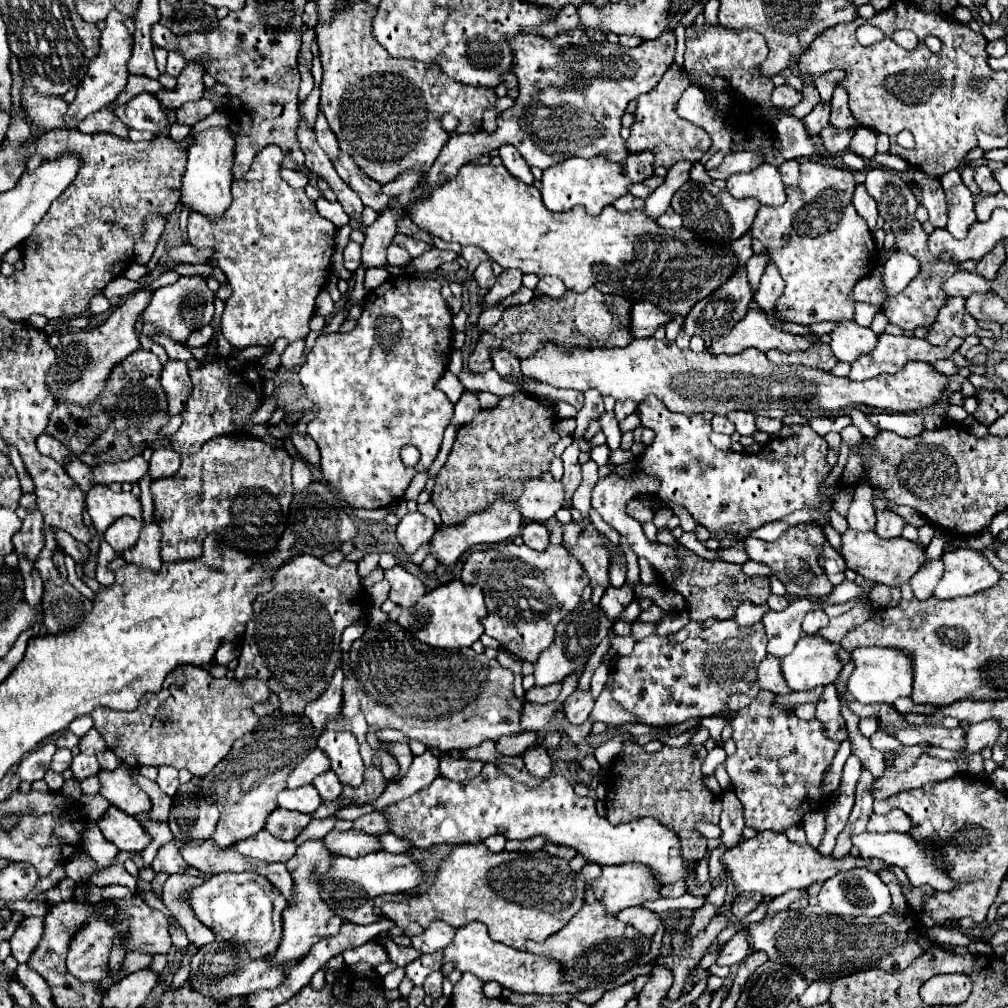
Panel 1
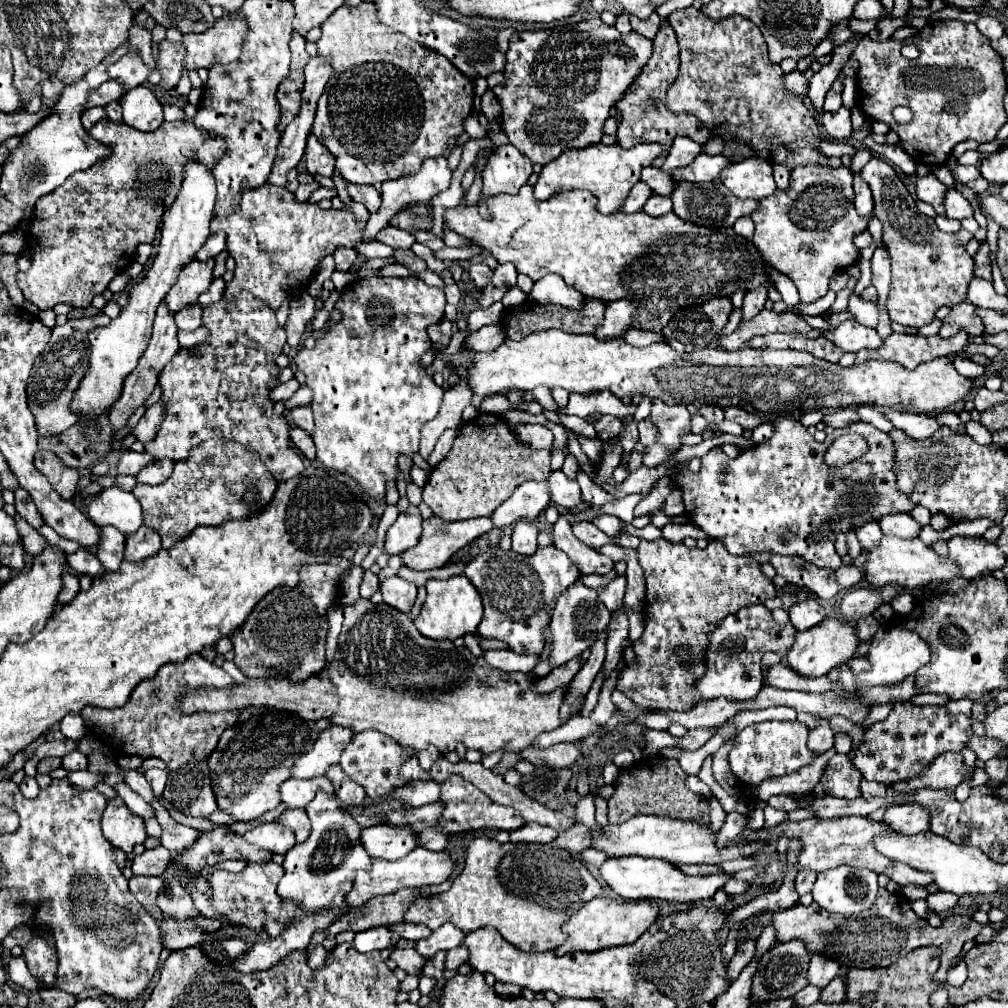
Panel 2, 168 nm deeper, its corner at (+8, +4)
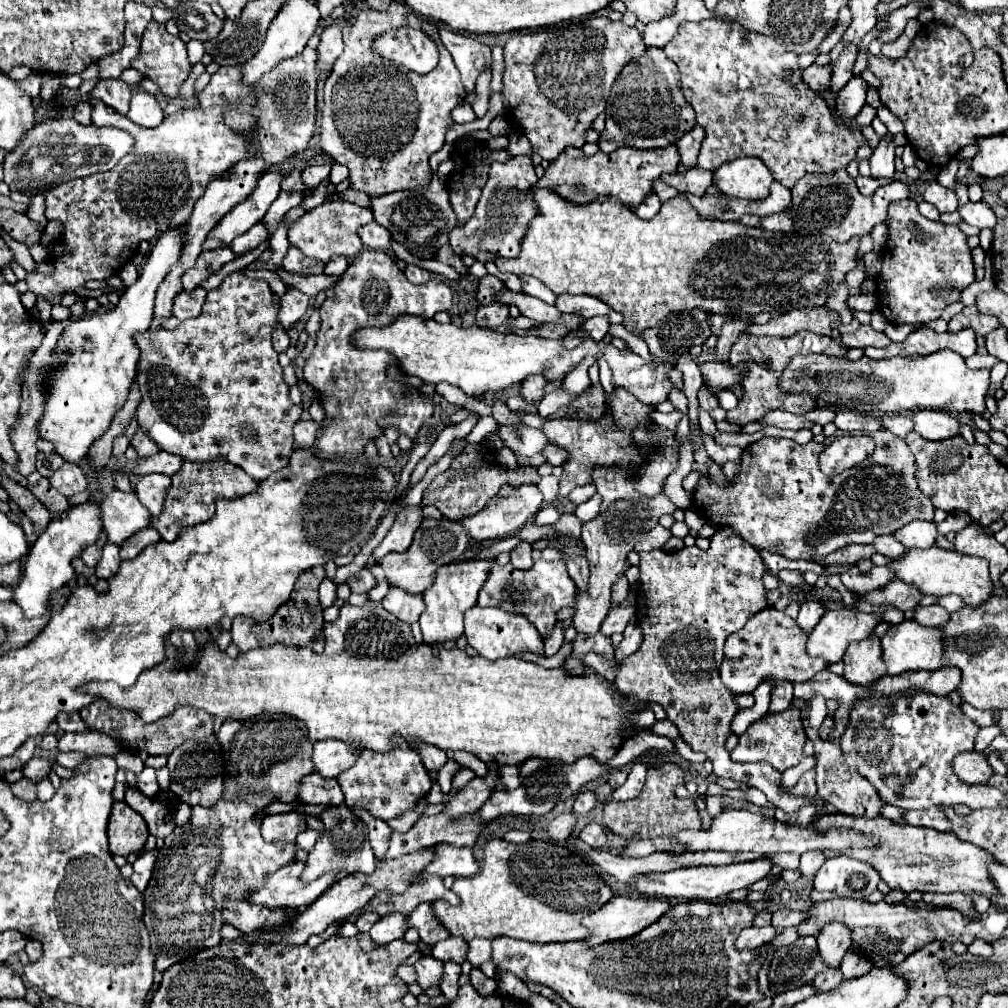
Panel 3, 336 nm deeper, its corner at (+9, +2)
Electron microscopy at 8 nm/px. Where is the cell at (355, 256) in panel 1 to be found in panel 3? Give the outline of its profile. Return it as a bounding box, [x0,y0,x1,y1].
[325,256,349,276]

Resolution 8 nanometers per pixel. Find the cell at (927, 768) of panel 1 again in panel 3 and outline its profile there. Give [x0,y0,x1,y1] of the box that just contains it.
[953,750,993,784]

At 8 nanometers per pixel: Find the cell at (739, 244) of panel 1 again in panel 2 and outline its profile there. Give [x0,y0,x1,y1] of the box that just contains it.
[734,216,754,238]

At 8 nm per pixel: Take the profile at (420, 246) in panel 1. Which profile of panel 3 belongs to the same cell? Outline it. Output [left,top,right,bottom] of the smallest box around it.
[359,222,391,252]

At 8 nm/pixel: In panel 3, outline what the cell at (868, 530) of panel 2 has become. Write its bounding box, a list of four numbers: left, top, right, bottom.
[873,536,905,560]

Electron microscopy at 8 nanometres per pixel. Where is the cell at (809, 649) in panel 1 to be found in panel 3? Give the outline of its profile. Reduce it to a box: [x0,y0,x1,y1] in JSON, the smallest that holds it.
[807,608,881,664]

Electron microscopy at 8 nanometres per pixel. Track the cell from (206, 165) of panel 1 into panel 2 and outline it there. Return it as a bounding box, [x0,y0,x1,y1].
[70,160,216,422]

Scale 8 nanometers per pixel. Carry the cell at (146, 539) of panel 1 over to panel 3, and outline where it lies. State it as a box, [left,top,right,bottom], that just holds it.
[121,526,161,560]

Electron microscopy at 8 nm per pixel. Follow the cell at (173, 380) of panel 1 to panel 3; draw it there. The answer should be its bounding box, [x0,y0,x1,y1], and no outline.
[131,428,159,458]

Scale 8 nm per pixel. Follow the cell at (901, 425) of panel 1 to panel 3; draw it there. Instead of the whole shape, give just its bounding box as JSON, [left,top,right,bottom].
[911,410,959,440]

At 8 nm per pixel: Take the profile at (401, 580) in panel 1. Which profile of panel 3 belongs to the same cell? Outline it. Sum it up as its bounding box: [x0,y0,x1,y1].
[383,586,425,624]

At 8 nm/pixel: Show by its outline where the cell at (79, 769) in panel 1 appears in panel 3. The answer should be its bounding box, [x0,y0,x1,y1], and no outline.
[55,752,85,770]

